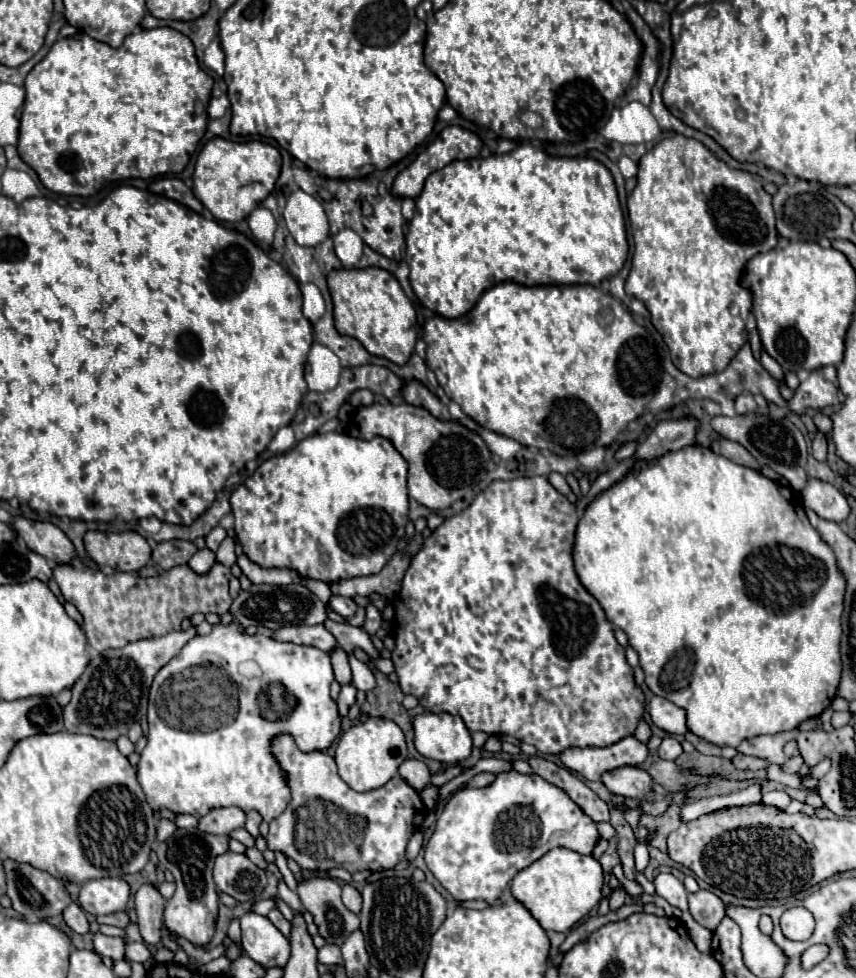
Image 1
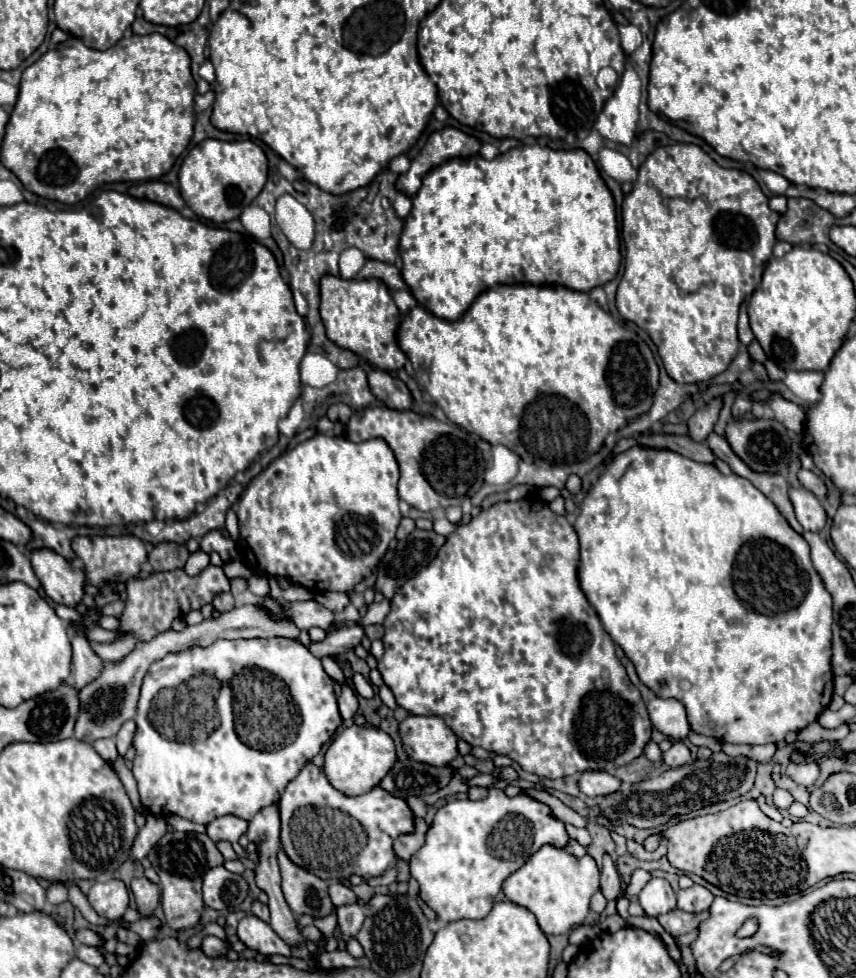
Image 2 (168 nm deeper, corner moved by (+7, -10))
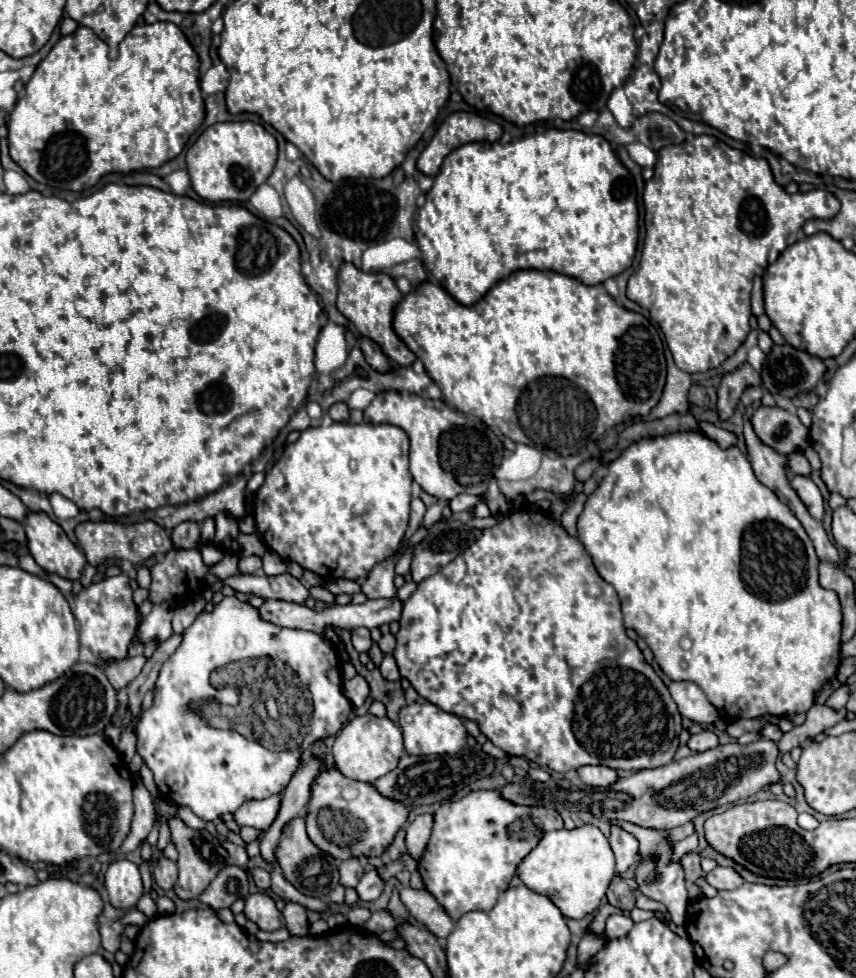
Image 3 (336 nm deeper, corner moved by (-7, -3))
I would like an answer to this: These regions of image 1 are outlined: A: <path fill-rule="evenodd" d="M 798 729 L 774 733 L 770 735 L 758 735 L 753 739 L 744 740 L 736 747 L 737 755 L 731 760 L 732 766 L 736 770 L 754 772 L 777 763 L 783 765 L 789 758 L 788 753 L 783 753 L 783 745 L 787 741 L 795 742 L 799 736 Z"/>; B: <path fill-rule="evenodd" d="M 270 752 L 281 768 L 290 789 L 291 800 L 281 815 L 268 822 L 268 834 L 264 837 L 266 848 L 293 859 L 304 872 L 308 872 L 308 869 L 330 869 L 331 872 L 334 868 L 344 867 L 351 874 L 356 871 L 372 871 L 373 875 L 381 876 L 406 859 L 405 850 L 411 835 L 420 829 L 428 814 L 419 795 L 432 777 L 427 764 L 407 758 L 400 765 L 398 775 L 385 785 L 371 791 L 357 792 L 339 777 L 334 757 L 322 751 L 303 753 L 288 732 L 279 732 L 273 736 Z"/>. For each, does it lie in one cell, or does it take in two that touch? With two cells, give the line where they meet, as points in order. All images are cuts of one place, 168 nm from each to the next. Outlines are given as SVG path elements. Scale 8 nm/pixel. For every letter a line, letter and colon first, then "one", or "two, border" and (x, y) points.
A: two, border (737, 752), (767, 758), (772, 763)
B: two, border (398, 773), (408, 784), (418, 792)

